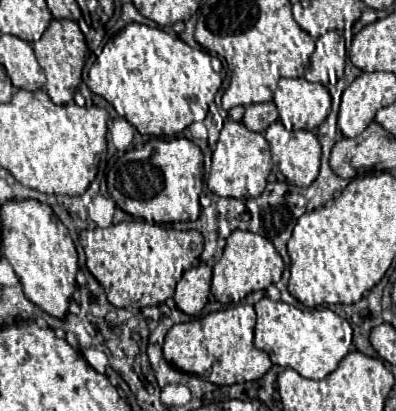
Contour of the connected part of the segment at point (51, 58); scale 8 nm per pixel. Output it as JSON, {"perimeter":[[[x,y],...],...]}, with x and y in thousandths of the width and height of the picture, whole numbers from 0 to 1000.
{"perimeter":[[[134,46],[129,61],[114,71],[109,90],[93,105],[83,105],[83,124],[119,187],[119,202],[109,207],[109,217],[119,221],[129,246],[139,255],[164,255],[164,251],[184,246],[184,231],[205,202],[205,173],[210,173],[210,153],[215,153],[217,131],[225,124],[215,88],[205,80],[194,51]]]}

